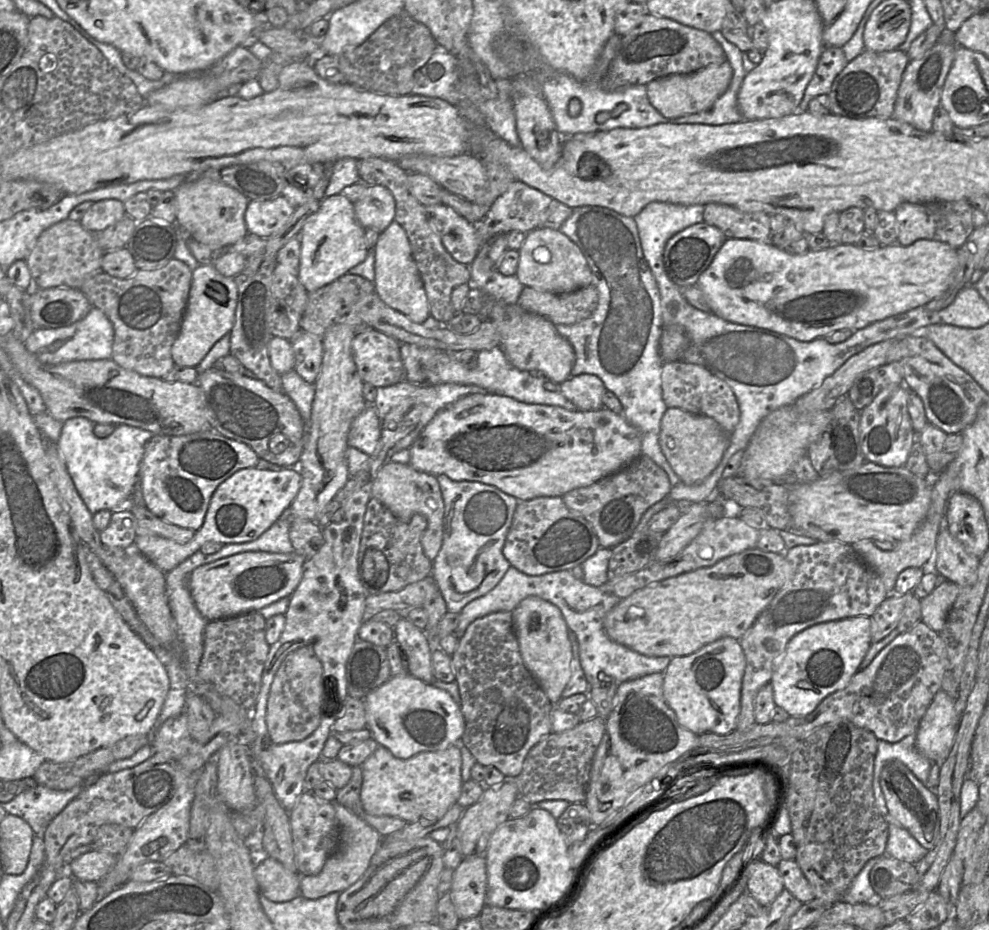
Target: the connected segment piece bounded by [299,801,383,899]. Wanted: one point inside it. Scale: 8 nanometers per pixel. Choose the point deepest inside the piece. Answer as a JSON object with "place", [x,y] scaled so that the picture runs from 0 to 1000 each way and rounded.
{"place":[363,904]}

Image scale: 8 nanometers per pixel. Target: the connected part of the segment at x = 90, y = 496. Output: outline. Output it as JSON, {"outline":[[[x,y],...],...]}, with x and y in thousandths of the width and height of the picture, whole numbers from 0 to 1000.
{"outline":[[[77,448],[64,454],[61,470],[57,476],[68,506],[90,549],[95,554],[101,548],[115,549],[128,544],[133,530],[141,519],[141,505],[149,475],[155,466],[130,457],[116,457],[115,463],[106,471],[98,471],[94,466],[95,457],[90,451]]]}

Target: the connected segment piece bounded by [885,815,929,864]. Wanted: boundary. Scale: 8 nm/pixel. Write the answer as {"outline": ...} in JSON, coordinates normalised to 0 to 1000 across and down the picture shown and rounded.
{"outline":[[[899,876],[895,880],[899,885],[895,913],[898,920],[926,929],[937,919],[939,914],[932,911],[916,891],[901,882]]]}

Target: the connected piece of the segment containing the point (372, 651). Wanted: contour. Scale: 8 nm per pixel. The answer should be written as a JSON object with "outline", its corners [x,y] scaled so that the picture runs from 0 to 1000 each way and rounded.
{"outline":[[[361,687],[350,714],[352,748],[367,753],[394,728],[391,697]]]}

